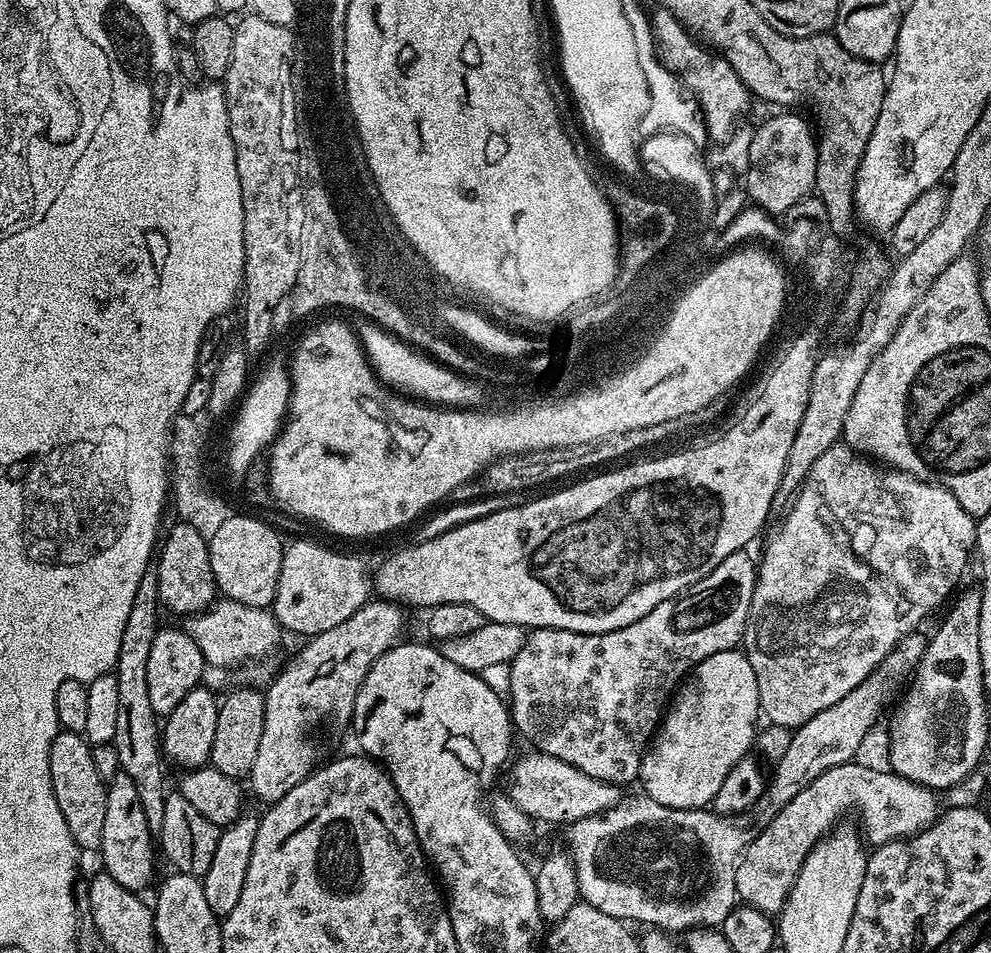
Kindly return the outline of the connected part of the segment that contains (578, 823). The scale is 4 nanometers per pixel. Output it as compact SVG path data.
M637 794L633 800L628 800L628 798L621 799L620 803L613 806L613 808L607 808L605 812L599 812L596 816L591 816L590 818L582 818L581 820L571 821L567 825L568 828L568 845L566 845L567 851L572 857L572 865L576 867L576 877L578 878L578 890L580 891L580 900L585 904L594 906L594 910L602 910L602 914L610 914L610 918L618 918L625 922L633 922L632 920L637 920L640 924L648 924L644 926L651 926L656 930L663 930L669 934L683 934L690 928L706 928L711 929L713 926L723 925L724 919L730 915L733 908L737 907L738 897L736 894L736 861L740 859L742 852L741 849L747 845L750 836L749 833L744 833L744 828L740 824L735 824L737 822L735 819L729 818L727 815L720 815L716 811L709 810L708 808L671 808L670 806L662 806L658 802L654 802L649 798L649 796L643 794Z

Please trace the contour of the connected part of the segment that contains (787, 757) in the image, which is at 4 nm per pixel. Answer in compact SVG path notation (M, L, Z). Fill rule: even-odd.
M919 631L912 632L908 636L901 638L894 650L886 654L883 662L870 673L864 681L842 702L834 702L834 706L826 706L822 714L814 714L805 724L800 725L791 733L789 745L786 752L775 761L776 769L772 772L771 778L767 781L764 792L759 798L759 807L764 807L765 817L771 818L794 798L794 794L799 794L801 790L806 790L818 774L826 774L834 766L851 764L857 759L856 751L864 744L864 739L868 736L868 731L876 724L876 719L884 712L884 707L892 700L892 695L896 692L896 687L908 676L908 671L915 669L921 658L924 656L926 647L925 637L920 637Z

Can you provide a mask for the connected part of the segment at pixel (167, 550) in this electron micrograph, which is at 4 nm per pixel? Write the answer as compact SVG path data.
M181 522L174 524L168 537L167 532L163 537L154 571L158 578L161 605L167 611L169 608L170 611L177 612L181 618L187 618L211 608L217 599L218 589L214 582L214 570L210 570L207 539L198 534L198 530L194 530L193 526Z

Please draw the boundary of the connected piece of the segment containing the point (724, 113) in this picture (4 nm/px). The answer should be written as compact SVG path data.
M657 7L651 13L653 42L656 43L656 53L659 60L677 77L680 84L694 97L699 111L703 115L707 128L707 139L714 142L729 140L738 127L740 115L748 108L750 93L748 87L734 74L730 62L726 62L719 54L701 44L688 29L683 28L670 14L670 10Z

